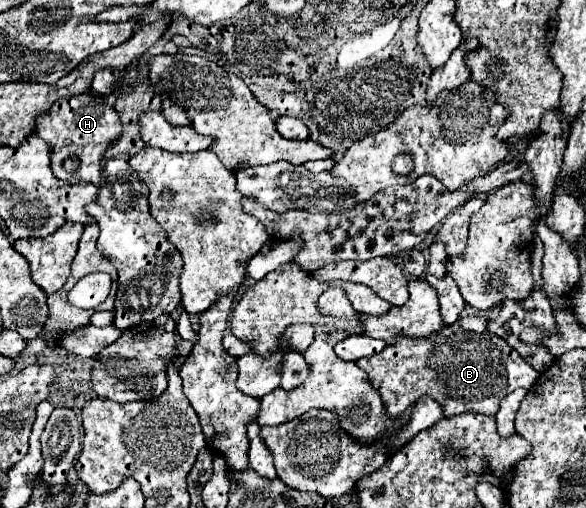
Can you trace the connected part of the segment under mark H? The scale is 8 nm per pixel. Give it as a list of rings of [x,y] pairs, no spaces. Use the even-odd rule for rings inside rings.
[[[93,91],[55,101],[47,117],[39,117],[39,125],[37,125],[37,135],[51,147],[51,163],[53,163],[55,177],[69,183],[87,181],[87,183],[93,183],[95,187],[101,187],[101,179],[103,179],[101,173],[103,173],[103,161],[105,161],[103,155],[121,137],[121,131],[123,131],[123,125],[115,107],[109,105],[105,97],[99,97]],[[69,155],[77,155],[83,161],[79,173],[69,175],[61,167],[63,159]]]

